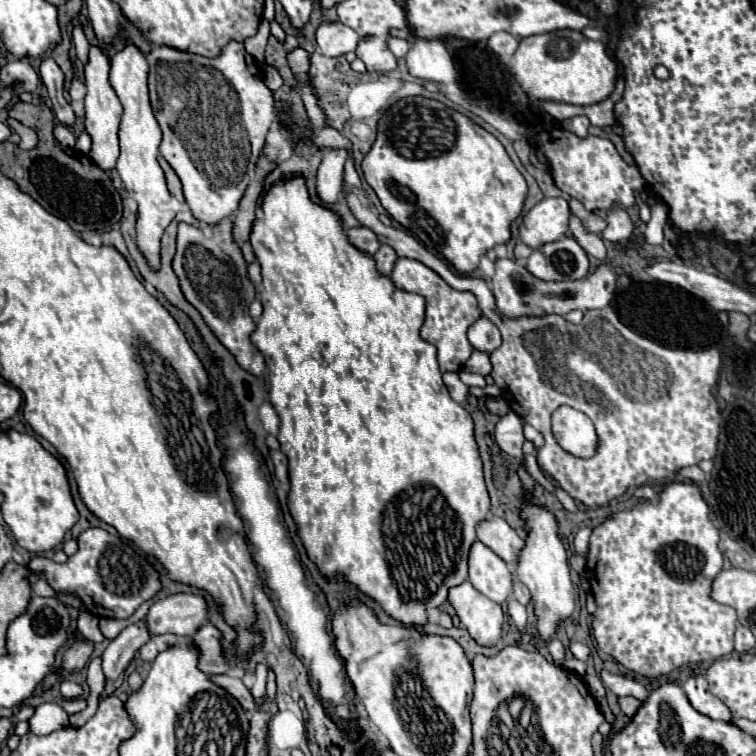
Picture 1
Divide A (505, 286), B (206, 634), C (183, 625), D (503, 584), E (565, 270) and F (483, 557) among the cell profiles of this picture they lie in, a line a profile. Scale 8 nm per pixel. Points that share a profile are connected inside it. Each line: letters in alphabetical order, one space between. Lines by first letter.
A
B
C
D F
E

